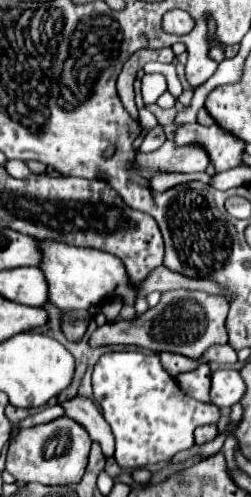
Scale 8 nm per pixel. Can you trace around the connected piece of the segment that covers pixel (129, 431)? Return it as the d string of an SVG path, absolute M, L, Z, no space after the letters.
M135 350L105 352L93 368L93 398L103 408L103 418L109 422L115 434L115 460L121 468L141 468L147 464L157 464L171 460L177 452L187 450L195 444L193 430L201 424L215 424L219 420L219 408L215 404L205 406L189 398L177 382L165 372L155 354L143 354Z

